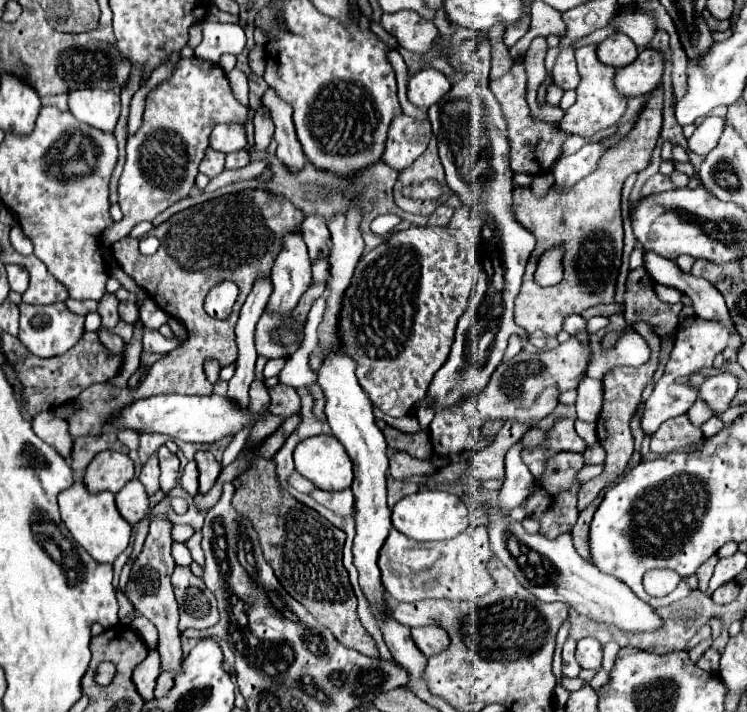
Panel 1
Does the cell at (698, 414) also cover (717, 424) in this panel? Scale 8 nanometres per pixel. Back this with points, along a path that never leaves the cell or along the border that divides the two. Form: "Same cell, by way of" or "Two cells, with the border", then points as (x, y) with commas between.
Two cells, with the border (700, 428), (702, 427), (702, 425), (704, 425), (706, 421), (708, 421), (713, 416), (713, 414)

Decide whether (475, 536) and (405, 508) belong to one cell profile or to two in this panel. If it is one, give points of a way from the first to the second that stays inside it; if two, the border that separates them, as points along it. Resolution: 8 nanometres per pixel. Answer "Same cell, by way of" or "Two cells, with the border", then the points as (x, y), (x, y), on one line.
Two cells, with the border (393, 528), (396, 528), (406, 537), (411, 537), (414, 541), (429, 543), (430, 541), (453, 539), (460, 533), (463, 533), (471, 524)

